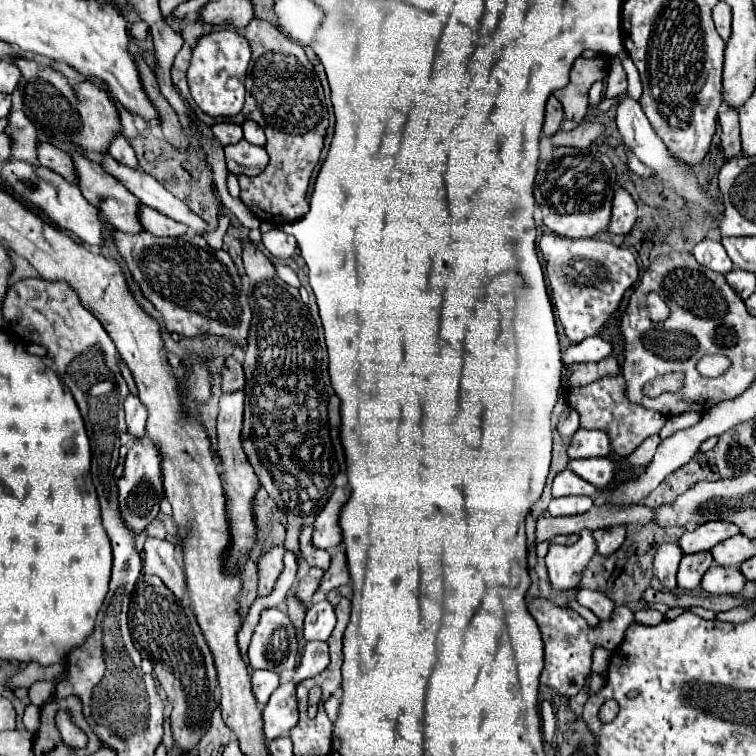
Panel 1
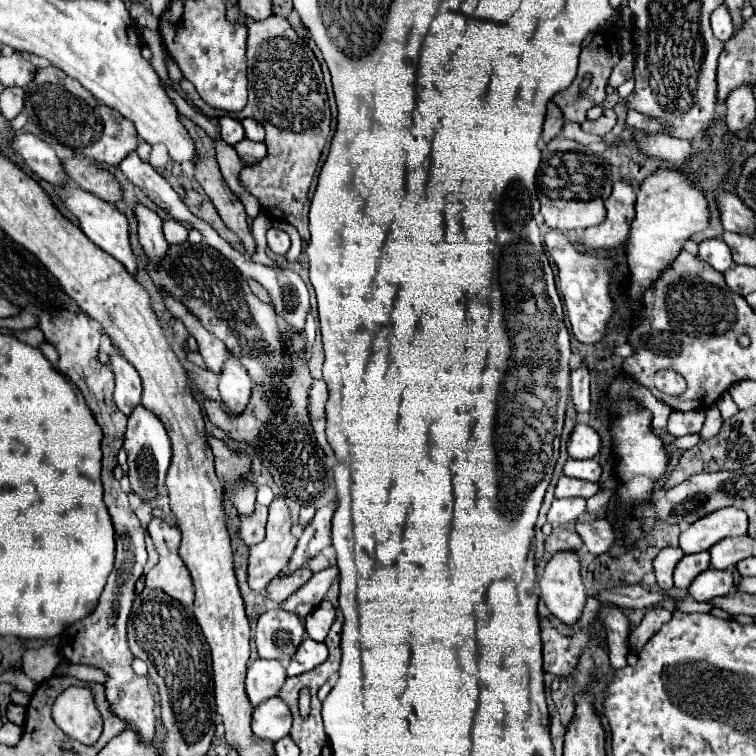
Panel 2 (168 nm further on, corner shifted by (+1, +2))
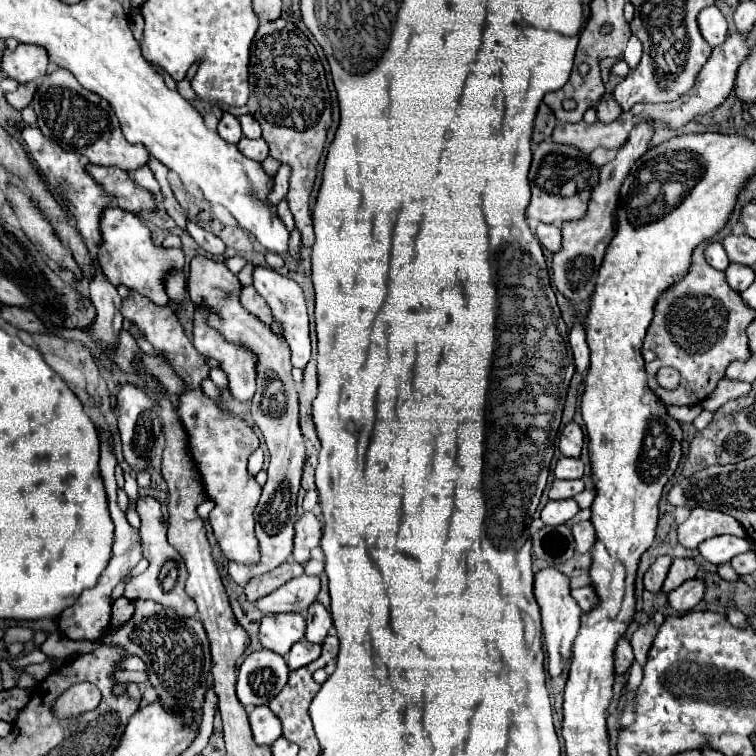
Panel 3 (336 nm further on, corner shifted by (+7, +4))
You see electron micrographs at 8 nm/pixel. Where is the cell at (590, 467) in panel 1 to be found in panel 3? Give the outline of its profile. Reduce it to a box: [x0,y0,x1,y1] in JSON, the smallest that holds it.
[555,458,583,478]

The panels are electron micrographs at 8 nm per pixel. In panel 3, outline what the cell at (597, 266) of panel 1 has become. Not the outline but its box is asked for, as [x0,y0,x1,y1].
[535,224,561,252]

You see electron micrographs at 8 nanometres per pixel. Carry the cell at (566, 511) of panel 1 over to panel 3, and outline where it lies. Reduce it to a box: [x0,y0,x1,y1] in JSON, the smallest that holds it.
[541,500,579,526]

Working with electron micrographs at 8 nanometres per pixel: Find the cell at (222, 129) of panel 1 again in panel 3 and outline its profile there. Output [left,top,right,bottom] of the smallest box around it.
[219,114,243,144]

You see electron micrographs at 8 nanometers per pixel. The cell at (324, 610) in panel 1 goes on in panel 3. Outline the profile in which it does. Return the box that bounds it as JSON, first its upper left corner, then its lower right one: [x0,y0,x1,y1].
[305,602,333,644]

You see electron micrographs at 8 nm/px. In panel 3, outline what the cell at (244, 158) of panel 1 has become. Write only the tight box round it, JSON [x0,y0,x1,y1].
[237,138,269,162]

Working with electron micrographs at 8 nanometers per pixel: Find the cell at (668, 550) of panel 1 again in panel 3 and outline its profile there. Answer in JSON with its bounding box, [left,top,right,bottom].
[643,556,671,592]

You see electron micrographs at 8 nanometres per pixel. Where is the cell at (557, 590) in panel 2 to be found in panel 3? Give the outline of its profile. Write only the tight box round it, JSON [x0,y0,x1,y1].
[535,568,583,678]

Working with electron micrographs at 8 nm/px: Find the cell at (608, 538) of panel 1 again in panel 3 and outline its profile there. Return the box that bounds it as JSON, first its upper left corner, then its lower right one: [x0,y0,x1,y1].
[571,522,595,552]

